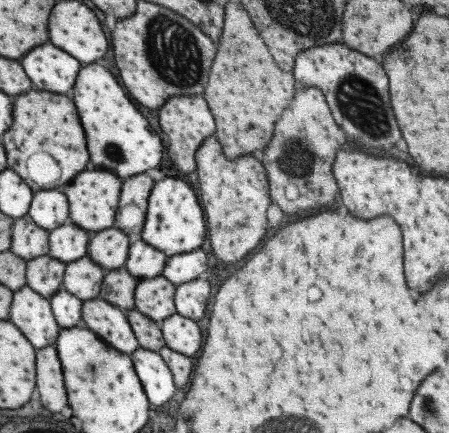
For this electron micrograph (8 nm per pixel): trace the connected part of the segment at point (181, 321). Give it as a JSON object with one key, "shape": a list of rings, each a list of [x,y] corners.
{"shape":[[[173,313],[158,323],[165,347],[185,356],[191,356],[199,350],[201,334],[193,320]]]}

